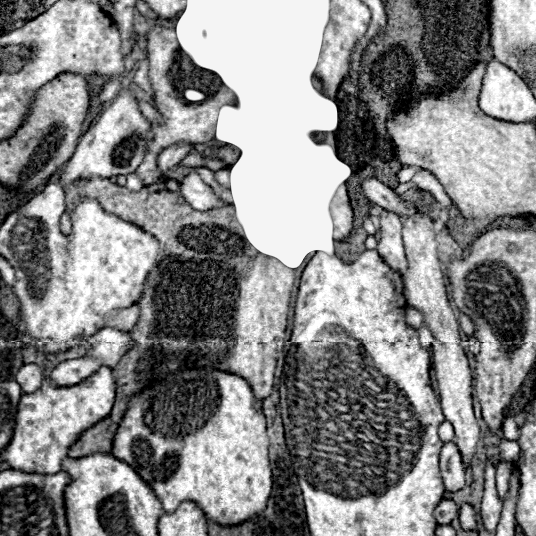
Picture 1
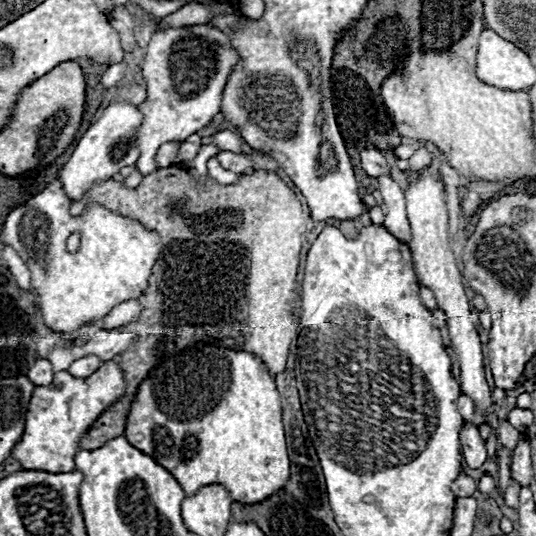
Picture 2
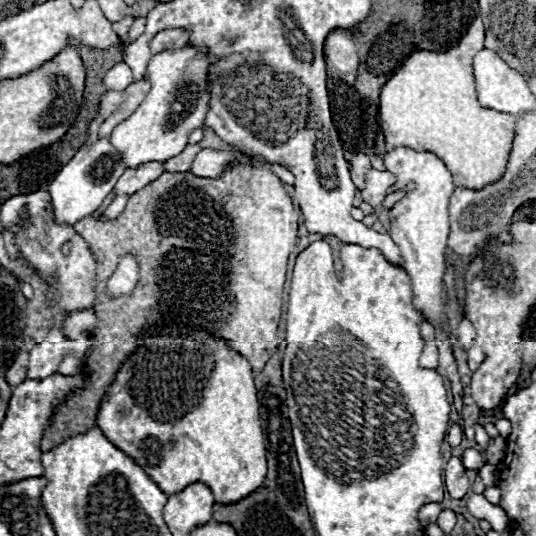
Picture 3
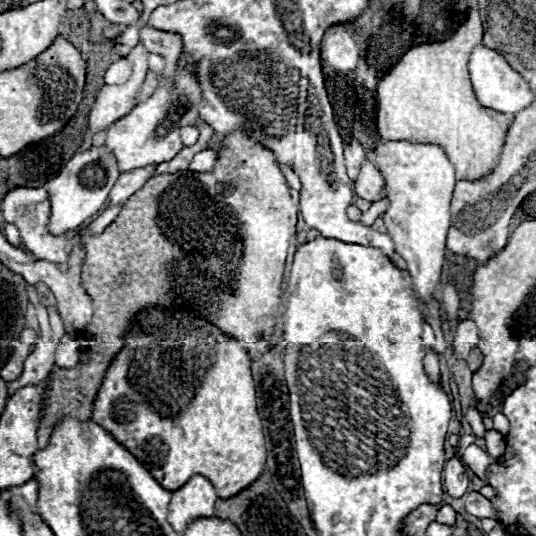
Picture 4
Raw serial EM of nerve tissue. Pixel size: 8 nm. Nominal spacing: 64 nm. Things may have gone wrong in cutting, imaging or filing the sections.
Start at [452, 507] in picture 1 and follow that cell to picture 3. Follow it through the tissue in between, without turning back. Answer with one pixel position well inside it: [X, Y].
[429, 514]

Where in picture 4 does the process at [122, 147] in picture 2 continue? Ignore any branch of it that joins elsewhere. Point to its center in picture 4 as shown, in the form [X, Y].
[76, 194]

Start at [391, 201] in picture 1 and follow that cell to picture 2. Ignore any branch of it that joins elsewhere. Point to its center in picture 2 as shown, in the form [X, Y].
[372, 161]

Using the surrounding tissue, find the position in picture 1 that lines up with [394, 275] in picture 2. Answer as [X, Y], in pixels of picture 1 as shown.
[385, 298]

